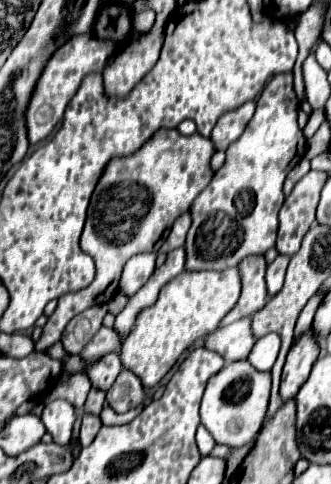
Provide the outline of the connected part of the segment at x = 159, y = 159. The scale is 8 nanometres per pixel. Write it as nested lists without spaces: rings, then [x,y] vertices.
[[[248,101],[239,108],[224,114],[214,130],[212,142],[208,142],[198,132],[192,136],[180,136],[178,130],[156,130],[152,138],[136,150],[136,154],[124,158],[112,158],[92,192],[86,226],[80,238],[80,246],[96,262],[96,278],[90,286],[70,292],[58,298],[54,314],[46,322],[46,342],[54,344],[60,340],[66,324],[86,308],[108,302],[120,280],[120,272],[126,260],[138,252],[152,252],[162,246],[174,220],[184,214],[194,198],[208,186],[212,178],[210,156],[216,150],[226,150],[232,140],[236,140],[246,124],[254,116],[255,101]]]

